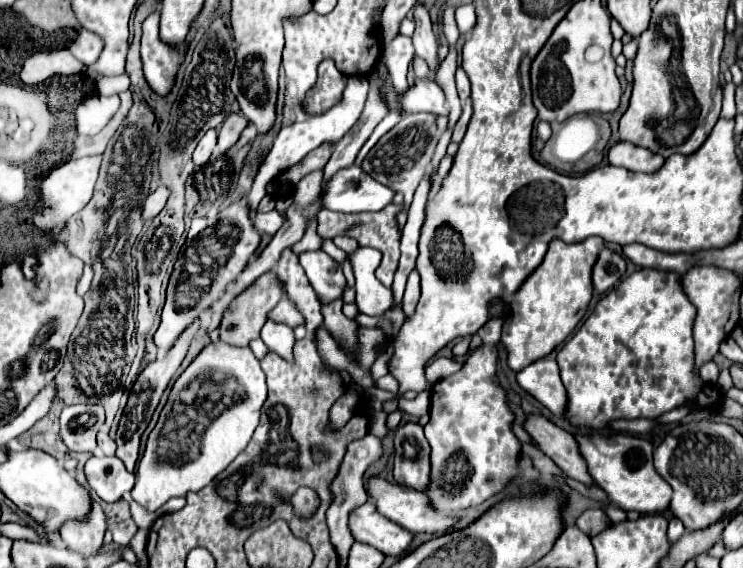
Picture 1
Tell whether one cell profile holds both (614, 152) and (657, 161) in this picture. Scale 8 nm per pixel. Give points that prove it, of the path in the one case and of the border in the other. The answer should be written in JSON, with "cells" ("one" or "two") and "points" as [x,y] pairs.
{"cells":"one","points":[[635,165]]}

